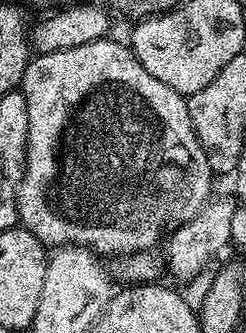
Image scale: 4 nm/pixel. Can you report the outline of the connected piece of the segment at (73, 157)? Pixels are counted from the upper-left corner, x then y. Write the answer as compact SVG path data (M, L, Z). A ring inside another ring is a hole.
M106 36L91 44L79 44L79 48L63 48L59 52L37 54L25 69L19 87L27 104L27 148L21 182L17 185L17 216L20 225L33 233L46 248L85 246L101 256L137 254L141 250L153 248L157 241L160 243L161 230L169 232L191 220L211 198L209 189L213 186L215 175L195 136L186 95L175 92L175 88L167 88L163 80L155 80L155 76L151 76L151 72L139 64L132 49L124 41L112 42L111 39L112 37Z

